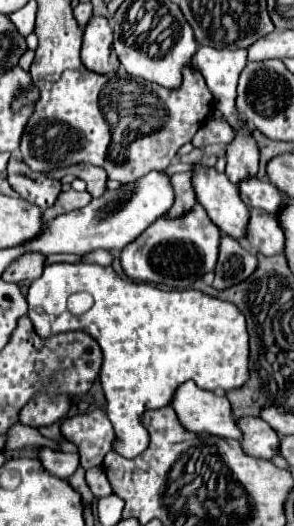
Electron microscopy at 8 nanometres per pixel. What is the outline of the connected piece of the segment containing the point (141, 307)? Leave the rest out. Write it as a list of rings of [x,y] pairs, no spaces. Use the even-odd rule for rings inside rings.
[[[54,263],[46,265],[40,279],[28,289],[28,317],[34,323],[36,333],[42,339],[64,331],[86,331],[102,349],[102,367],[98,379],[106,395],[106,413],[118,435],[116,453],[124,457],[136,457],[148,447],[148,431],[142,427],[140,417],[146,409],[158,409],[170,405],[176,387],[192,379],[200,389],[206,391],[230,391],[242,387],[248,379],[248,333],[244,315],[228,301],[216,299],[196,289],[162,290],[152,283],[137,283],[131,279],[120,279],[112,267],[84,265],[84,263]],[[82,291],[82,307],[91,307],[82,314],[82,307],[68,307],[66,299]]]

